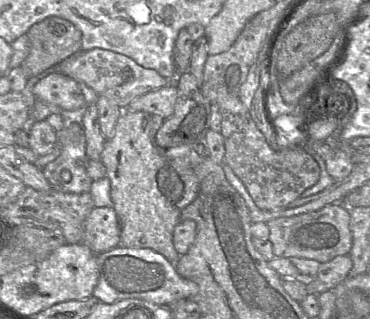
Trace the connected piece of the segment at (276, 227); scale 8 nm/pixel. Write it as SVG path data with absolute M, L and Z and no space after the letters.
M341 203L326 205L319 210L268 221L269 240L276 257L300 257L326 262L336 256L348 255L351 249L349 212Z

